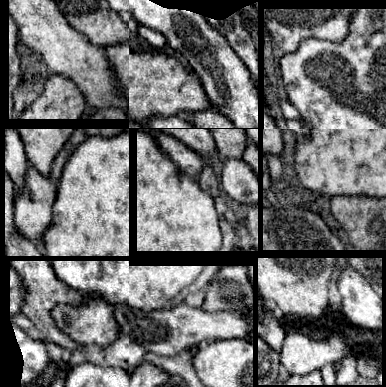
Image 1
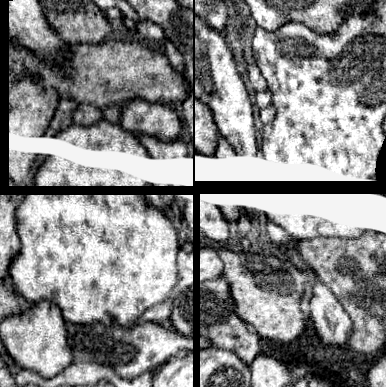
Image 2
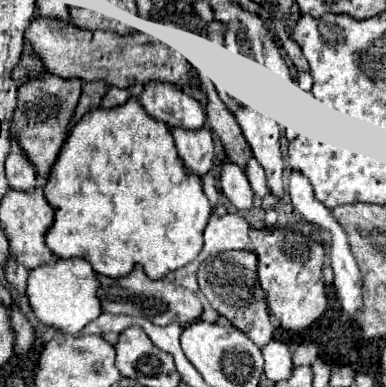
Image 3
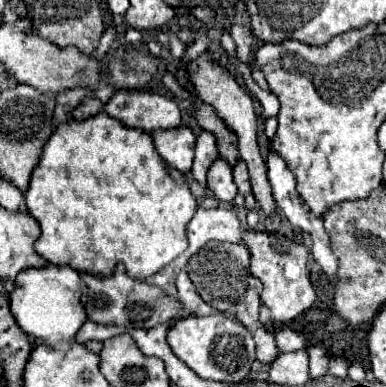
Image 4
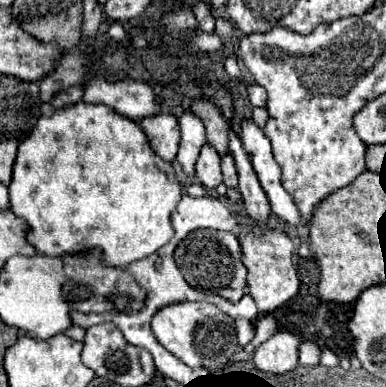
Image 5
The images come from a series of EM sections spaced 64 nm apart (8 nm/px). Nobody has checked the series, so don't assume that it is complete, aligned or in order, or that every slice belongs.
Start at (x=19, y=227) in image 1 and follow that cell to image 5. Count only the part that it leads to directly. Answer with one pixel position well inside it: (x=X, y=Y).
(x=0, y=235)

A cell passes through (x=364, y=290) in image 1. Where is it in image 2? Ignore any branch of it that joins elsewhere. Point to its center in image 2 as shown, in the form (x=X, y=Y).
(x=334, y=324)

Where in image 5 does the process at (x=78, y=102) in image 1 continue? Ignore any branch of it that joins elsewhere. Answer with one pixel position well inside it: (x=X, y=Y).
(x=3, y=111)

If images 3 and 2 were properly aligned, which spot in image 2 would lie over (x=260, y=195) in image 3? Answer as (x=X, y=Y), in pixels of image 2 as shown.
(x=235, y=228)

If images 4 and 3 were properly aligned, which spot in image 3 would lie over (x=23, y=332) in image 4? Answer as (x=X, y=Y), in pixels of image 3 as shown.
(x=34, y=324)

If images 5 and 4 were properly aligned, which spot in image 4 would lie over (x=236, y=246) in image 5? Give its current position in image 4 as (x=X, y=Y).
(x=251, y=257)

